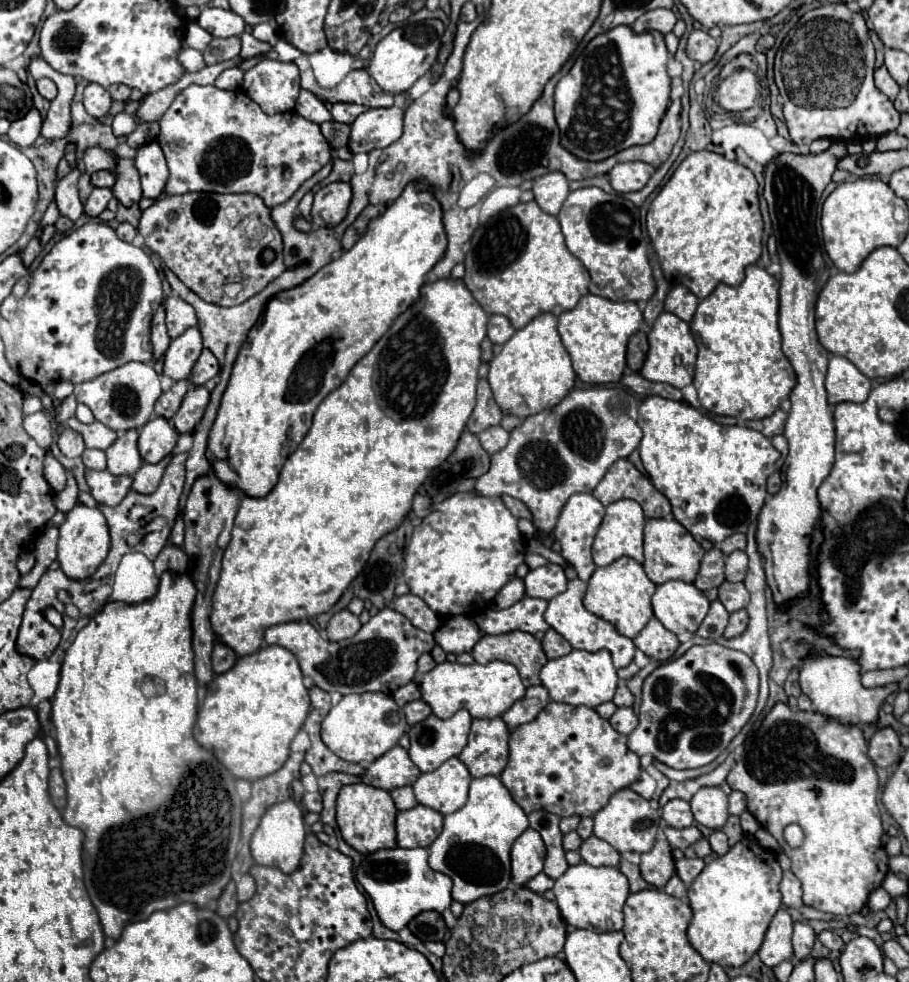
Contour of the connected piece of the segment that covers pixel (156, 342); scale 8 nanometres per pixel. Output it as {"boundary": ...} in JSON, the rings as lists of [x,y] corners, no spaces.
{"boundary":[[[159,309],[153,317],[153,327],[151,327],[151,343],[153,343],[153,363],[157,363],[167,347],[169,347],[169,335],[167,335],[167,329],[165,329],[165,319],[163,319],[163,309]]]}

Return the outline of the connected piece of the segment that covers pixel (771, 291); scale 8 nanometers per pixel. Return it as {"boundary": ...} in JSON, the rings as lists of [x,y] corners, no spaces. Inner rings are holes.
{"boundary":[[[749,265],[741,285],[719,285],[699,303],[689,325],[699,347],[693,385],[703,409],[741,421],[765,419],[789,397],[797,375],[781,351],[777,313],[779,281],[761,265]]]}

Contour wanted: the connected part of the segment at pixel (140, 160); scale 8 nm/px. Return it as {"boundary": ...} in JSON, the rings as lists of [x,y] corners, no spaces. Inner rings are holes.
{"boundary":[[[149,141],[147,145],[143,145],[137,151],[135,167],[137,167],[139,175],[141,175],[143,197],[149,197],[149,199],[159,197],[163,187],[165,187],[165,181],[169,177],[169,171],[167,171],[165,155],[163,155],[157,141]]]}

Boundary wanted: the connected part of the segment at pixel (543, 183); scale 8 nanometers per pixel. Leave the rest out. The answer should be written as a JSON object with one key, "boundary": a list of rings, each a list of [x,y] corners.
{"boundary":[[[557,171],[555,173],[547,173],[539,179],[533,181],[533,195],[535,195],[535,201],[537,205],[549,213],[549,215],[557,215],[563,201],[567,199],[569,195],[569,183],[565,179],[565,175],[559,175]]]}

